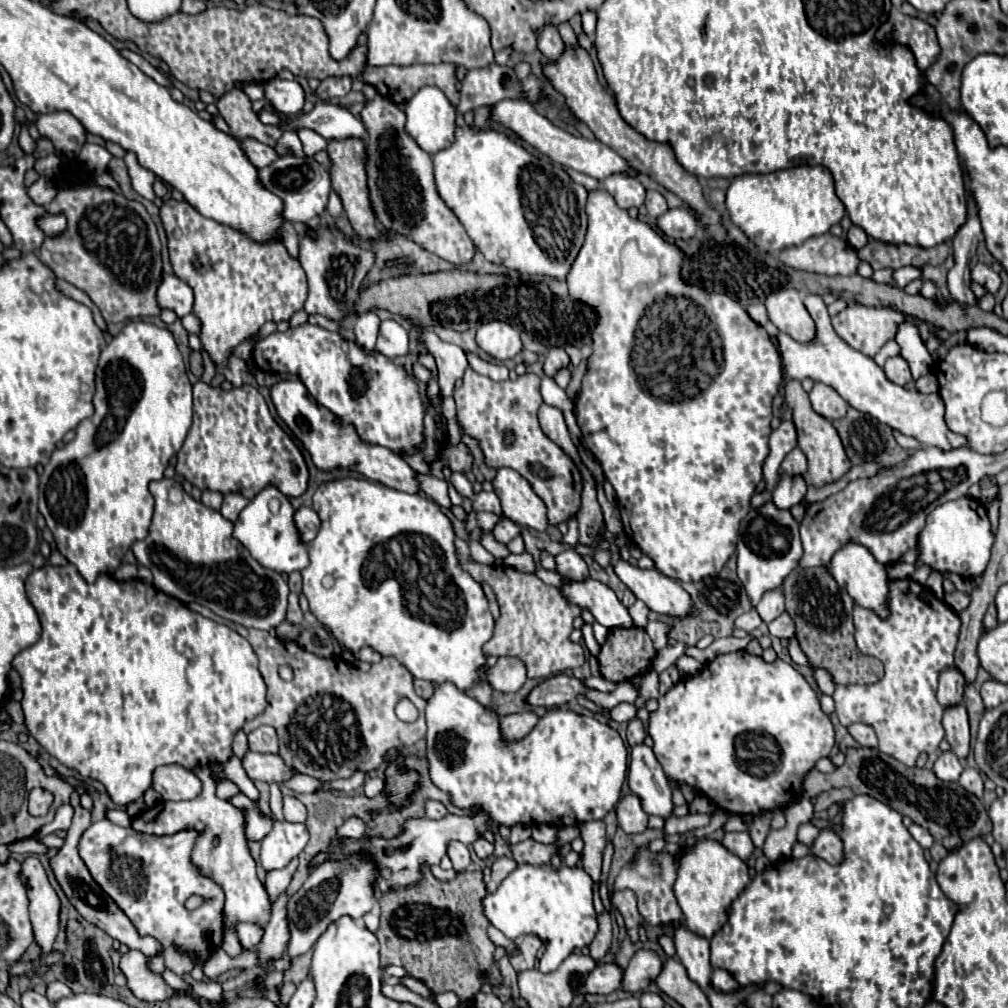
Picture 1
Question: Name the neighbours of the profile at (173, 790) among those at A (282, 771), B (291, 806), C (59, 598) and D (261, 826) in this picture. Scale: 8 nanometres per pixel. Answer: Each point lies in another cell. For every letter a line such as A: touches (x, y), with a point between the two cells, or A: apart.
A: apart
B: apart
C: touches (168, 764)
D: apart

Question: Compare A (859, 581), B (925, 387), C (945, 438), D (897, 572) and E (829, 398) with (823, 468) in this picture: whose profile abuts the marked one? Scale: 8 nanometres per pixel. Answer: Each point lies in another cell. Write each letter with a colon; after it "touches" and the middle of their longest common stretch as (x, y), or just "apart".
A: apart
B: apart
C: touches (792, 379)
D: apart
E: touches (815, 410)

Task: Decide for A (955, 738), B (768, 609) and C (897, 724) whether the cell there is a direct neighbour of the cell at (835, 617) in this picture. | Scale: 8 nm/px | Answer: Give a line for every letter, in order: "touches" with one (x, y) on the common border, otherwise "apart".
A: apart
B: touches (782, 599)
C: touches (863, 654)

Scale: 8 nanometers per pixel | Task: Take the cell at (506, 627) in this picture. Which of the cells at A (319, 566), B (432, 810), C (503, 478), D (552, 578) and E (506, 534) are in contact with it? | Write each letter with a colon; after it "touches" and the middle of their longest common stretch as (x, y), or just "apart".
A: touches (461, 564)
B: apart
C: apart
D: touches (544, 582)
E: apart

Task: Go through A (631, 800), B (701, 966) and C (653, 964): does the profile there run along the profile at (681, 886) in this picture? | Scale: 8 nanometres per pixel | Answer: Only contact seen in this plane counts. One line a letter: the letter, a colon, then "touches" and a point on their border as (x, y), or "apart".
A: apart
B: touches (695, 933)
C: apart

